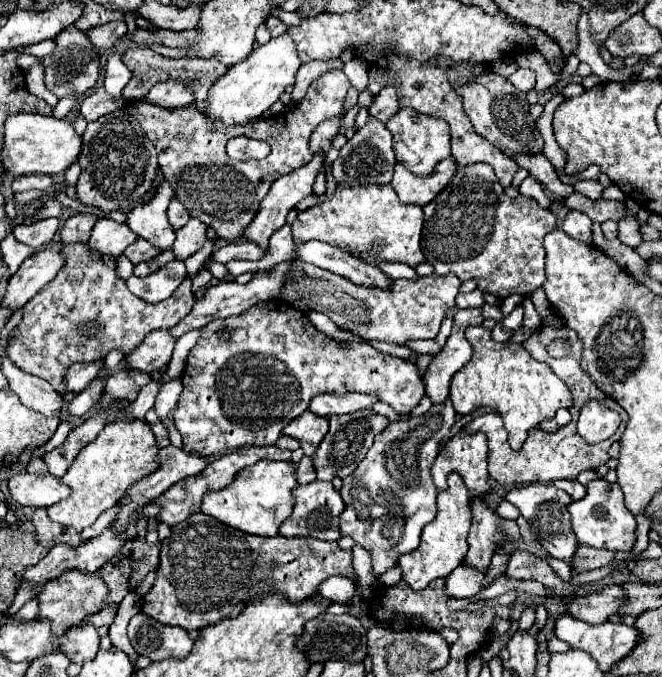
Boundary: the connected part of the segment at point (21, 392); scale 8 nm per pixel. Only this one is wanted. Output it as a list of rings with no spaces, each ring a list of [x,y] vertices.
[[[6,355],[2,359],[2,373],[8,379],[8,387],[20,397],[22,405],[26,405],[46,417],[60,415],[64,401],[48,381],[20,371],[18,367],[12,365],[12,361]]]

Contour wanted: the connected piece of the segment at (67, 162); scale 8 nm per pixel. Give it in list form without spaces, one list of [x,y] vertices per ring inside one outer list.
[[[20,113],[12,115],[4,123],[4,147],[2,147],[2,163],[6,173],[12,175],[56,175],[66,171],[72,163],[76,163],[82,149],[82,139],[74,131],[72,123],[66,119],[54,119],[44,115]]]

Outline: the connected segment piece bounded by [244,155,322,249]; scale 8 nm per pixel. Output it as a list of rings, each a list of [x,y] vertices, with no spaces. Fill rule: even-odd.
[[[316,155],[310,163],[306,163],[304,167],[300,167],[298,171],[292,171],[288,175],[282,175],[280,179],[276,179],[276,183],[272,183],[268,195],[264,197],[264,201],[260,203],[260,211],[256,213],[256,219],[252,219],[252,223],[246,227],[244,237],[252,243],[256,243],[258,247],[268,247],[268,239],[274,231],[278,231],[284,223],[286,223],[286,215],[292,207],[296,207],[296,203],[300,203],[304,197],[308,197],[312,193],[312,183],[316,179],[316,173],[320,169],[322,163],[322,155]]]

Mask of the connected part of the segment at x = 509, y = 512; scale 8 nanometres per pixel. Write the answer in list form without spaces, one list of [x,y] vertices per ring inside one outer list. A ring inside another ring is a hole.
[[[502,501],[496,509],[498,515],[502,515],[504,519],[518,519],[520,517],[520,511],[513,504],[508,501]]]

